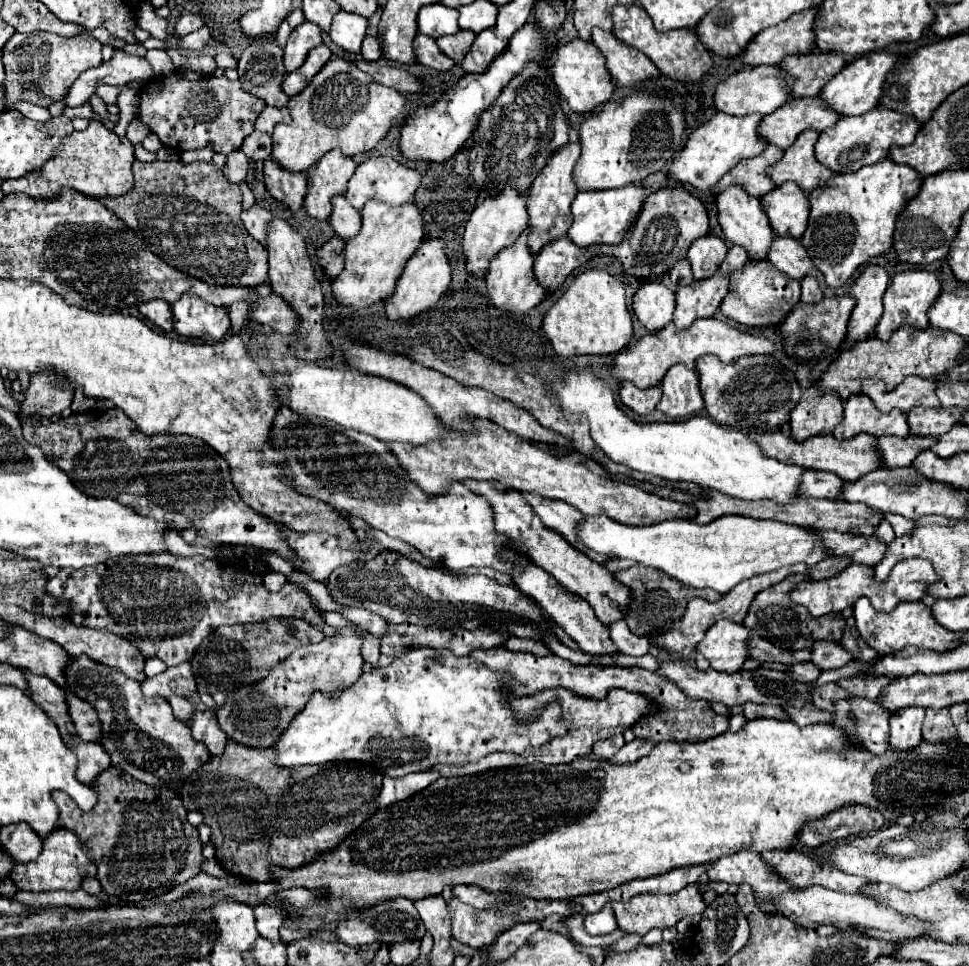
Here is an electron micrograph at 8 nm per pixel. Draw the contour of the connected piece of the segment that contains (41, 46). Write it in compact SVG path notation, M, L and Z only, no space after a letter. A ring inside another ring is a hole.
M83 30L77 36L63 38L51 32L15 32L11 40L3 46L3 62L5 62L5 106L13 106L19 100L49 106L53 100L61 100L67 86L75 82L75 78L89 68L99 66L101 60L101 44L93 38L91 32Z

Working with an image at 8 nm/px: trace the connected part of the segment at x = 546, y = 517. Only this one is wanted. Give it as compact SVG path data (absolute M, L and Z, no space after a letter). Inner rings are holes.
M523 492L523 498L549 530L555 530L557 534L561 534L567 542L571 542L571 546L575 544L575 522L583 518L579 510L575 510L573 506L567 506L565 502L535 496L531 492Z

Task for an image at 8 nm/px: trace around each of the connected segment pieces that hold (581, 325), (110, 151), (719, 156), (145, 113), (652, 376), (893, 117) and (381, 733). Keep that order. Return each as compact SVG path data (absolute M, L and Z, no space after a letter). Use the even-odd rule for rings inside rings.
M585 270L577 274L563 296L545 314L543 330L559 356L619 352L633 334L625 286L605 270Z
M89 120L87 130L71 132L61 140L61 150L49 158L39 170L33 170L17 180L3 180L1 190L3 194L31 194L31 198L51 198L61 188L77 190L87 196L119 196L127 194L133 186L133 172L131 164L133 144L127 138L119 138L115 132L105 128L101 120Z
M717 112L707 124L693 130L685 148L675 156L669 176L683 184L693 184L699 190L713 188L719 178L731 170L737 162L745 158L753 158L755 154L767 148L767 140L759 134L759 124L763 114L747 114L747 116L731 116L725 112Z
M193 70L173 72L163 78L151 78L141 88L139 118L149 126L159 140L183 150L195 150L211 144L215 152L233 152L253 132L259 112L267 106L263 100L241 88L241 82L231 82L227 76L207 76Z
M699 318L689 328L683 328L683 330L679 330L671 322L663 330L643 336L635 346L629 346L629 348L625 348L623 352L617 354L613 374L621 382L629 380L639 388L651 388L651 386L657 386L663 380L665 372L671 366L681 362L687 368L695 368L697 358L705 356L705 354L715 354L721 362L735 362L741 356L773 354L773 352L775 352L775 342L769 340L767 336L763 336L763 334L743 332L735 326L729 326L727 322L723 322L719 318Z
M877 106L861 116L843 116L835 126L823 130L815 144L815 156L833 172L855 172L865 164L877 164L885 160L891 146L909 146L915 140L919 128L921 124L913 116Z
M423 648L405 652L395 658L391 666L361 674L355 684L345 686L337 696L315 690L307 706L293 716L291 724L271 746L275 750L273 762L291 768L299 764L325 764L331 760L357 760L371 764L385 776L399 778L411 772L425 772L437 764L477 762L497 750L521 754L525 748L537 748L549 742L549 738L565 734L567 728L561 722L561 710L557 704L549 704L533 726L517 726L507 708L507 702L513 696L501 690L501 678L501 674L489 672L483 664L473 662L467 656L457 658L449 650Z

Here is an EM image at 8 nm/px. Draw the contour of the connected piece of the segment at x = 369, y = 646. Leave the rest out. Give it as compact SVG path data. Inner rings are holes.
M367 634L367 642L363 642L363 658L365 662L373 664L373 668L377 668L377 660L379 660L379 638Z

